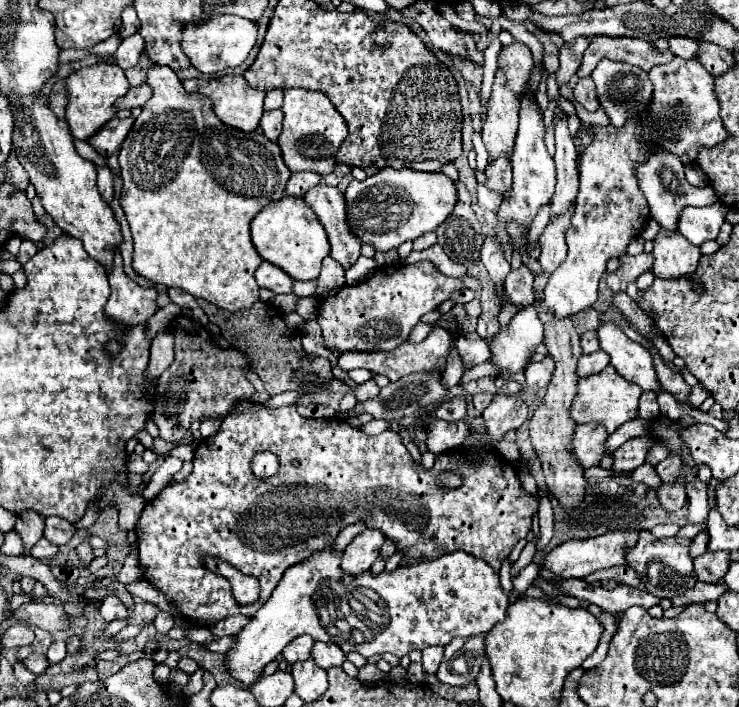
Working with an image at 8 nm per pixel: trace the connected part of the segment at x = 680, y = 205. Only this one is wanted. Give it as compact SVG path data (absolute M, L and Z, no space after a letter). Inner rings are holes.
M654 150L648 164L640 164L640 168L636 172L640 176L640 190L644 192L648 206L650 206L650 216L666 230L672 230L672 232L678 230L678 218L686 206L710 206L718 200L714 188L710 188L710 186L696 188L686 182L684 166L680 164L678 156L674 156L674 154Z

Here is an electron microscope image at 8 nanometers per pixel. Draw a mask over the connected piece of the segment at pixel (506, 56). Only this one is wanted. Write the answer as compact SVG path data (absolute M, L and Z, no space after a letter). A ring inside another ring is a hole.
M514 40L510 46L502 46L498 56L498 68L506 74L508 86L520 96L524 92L524 84L528 84L528 74L532 72L532 52L526 44Z

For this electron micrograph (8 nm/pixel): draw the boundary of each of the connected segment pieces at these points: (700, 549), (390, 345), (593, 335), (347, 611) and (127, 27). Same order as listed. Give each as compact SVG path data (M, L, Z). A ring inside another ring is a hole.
M700 532L700 534L694 538L692 546L690 546L692 558L696 558L696 556L704 554L704 552L706 552L706 548L708 548L708 534L706 534L706 532Z
M416 262L412 266L406 266L406 264L382 266L368 280L358 282L354 286L342 286L336 296L322 302L320 312L318 312L318 324L322 326L324 346L340 348L342 352L348 352L348 350L394 350L396 346L400 346L408 340L412 328L418 324L418 320L426 312L436 310L442 302L446 302L452 296L452 292L464 290L464 288L466 286L462 280L444 276L432 262Z
M584 332L582 334L582 350L584 354L590 354L590 352L596 352L600 348L600 342L598 342L598 332Z
M326 548L322 552L316 552L316 556L312 556L304 564L292 566L284 572L268 602L250 618L250 622L236 636L232 648L226 652L224 666L236 682L240 682L244 688L252 688L252 684L260 678L264 666L276 660L286 644L300 634L310 634L314 640L336 644L346 654L358 652L370 658L376 654L392 652L402 658L410 650L446 646L454 636L486 636L498 622L504 620L506 608L508 598L500 588L498 574L488 564L484 564L484 560L476 560L466 552L458 550L444 554L436 560L414 562L412 566L396 568L392 574L382 572L378 576L372 576L370 572L364 572L360 576L348 576L340 572L340 552Z
M128 6L128 8L122 12L120 36L122 36L122 38L128 38L128 36L136 34L138 30L140 30L140 20L138 20L138 16L136 16L136 10L134 10L132 6Z

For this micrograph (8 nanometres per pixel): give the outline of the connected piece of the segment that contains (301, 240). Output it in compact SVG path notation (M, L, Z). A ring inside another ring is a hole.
M284 196L252 220L252 242L266 262L282 268L292 280L316 280L322 260L330 254L330 242L324 226L314 210L296 196Z

